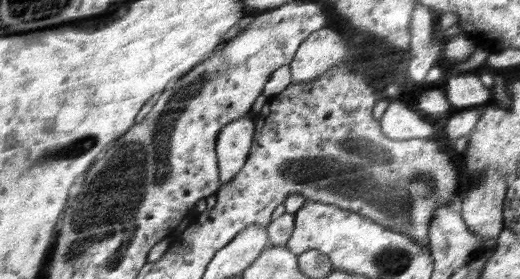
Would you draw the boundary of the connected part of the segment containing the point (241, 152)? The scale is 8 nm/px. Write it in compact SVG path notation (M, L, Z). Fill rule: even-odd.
M251 114L229 122L219 132L215 144L219 166L219 188L231 183L237 174L241 173L241 166L245 166L245 162L250 162L249 152L253 144L253 132L255 132L255 123Z

